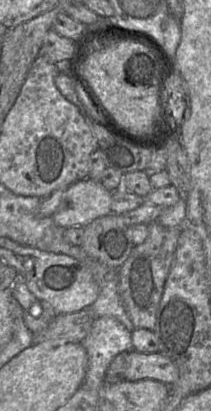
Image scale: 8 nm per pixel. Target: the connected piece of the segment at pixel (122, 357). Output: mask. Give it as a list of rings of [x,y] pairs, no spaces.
[[[132,348],[114,357],[106,375],[107,382],[152,379],[172,385],[179,378],[179,369],[162,353],[142,353]]]

